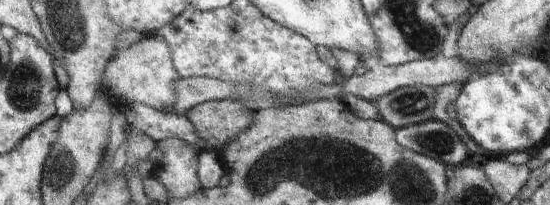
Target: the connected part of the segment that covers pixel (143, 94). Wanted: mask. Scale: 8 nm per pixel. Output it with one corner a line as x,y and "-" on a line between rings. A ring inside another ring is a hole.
155,31
145,36
144,40
114,53
106,67
105,85
116,100
126,104
142,103
147,106
148,111
170,112
176,103
176,79
178,71
172,61
170,45
166,43
162,31

